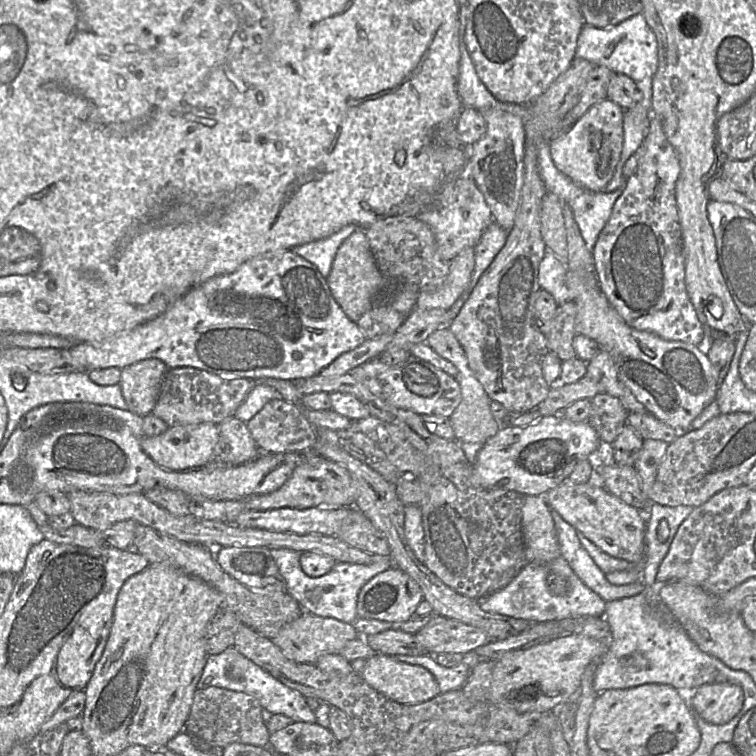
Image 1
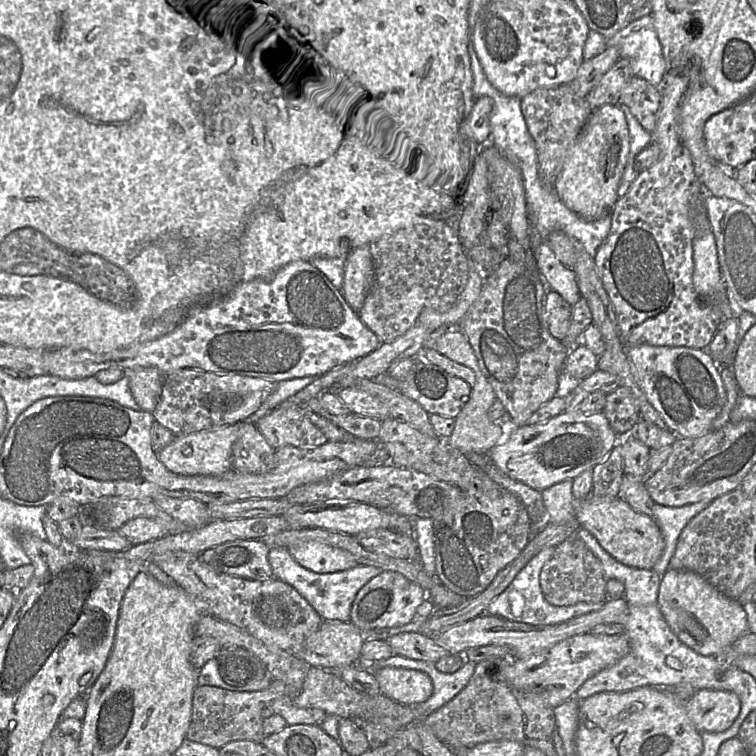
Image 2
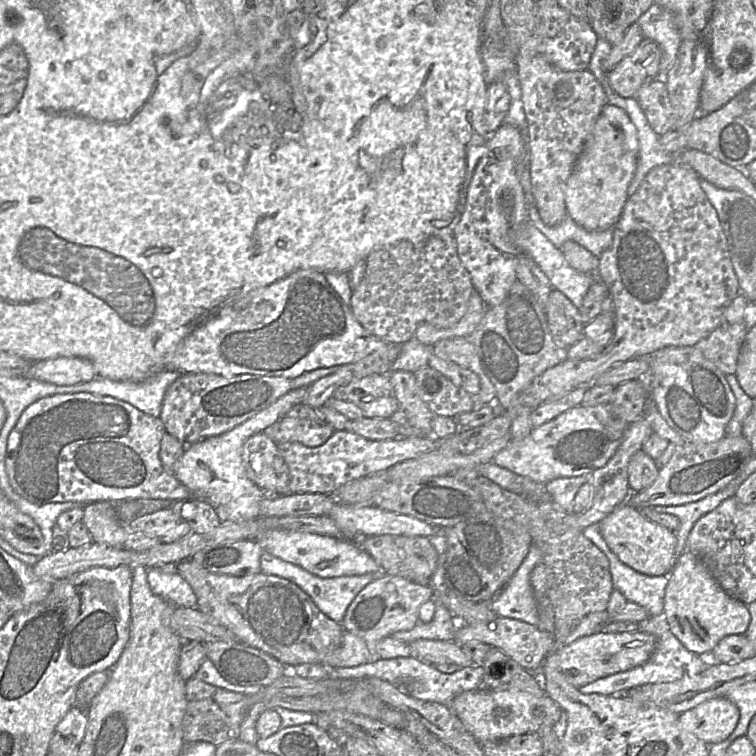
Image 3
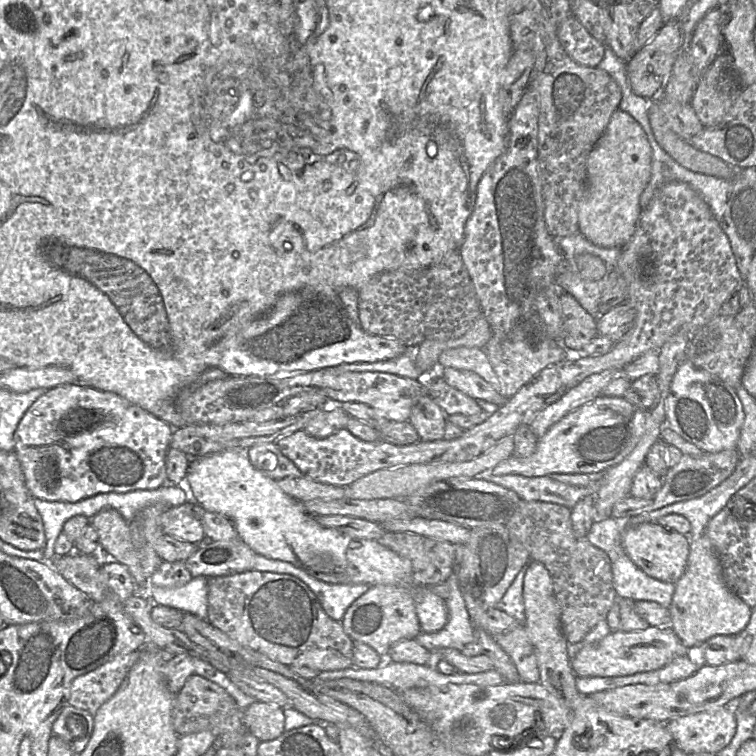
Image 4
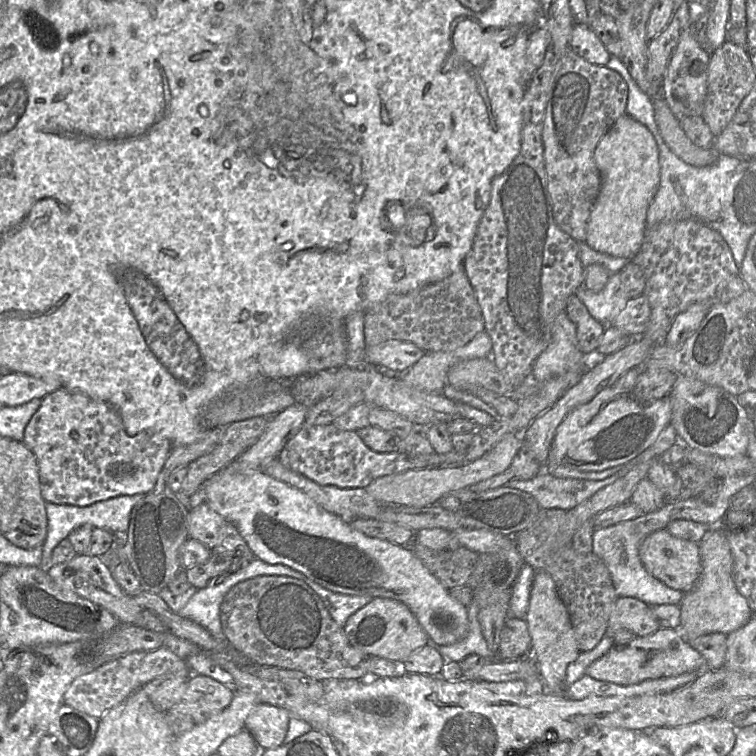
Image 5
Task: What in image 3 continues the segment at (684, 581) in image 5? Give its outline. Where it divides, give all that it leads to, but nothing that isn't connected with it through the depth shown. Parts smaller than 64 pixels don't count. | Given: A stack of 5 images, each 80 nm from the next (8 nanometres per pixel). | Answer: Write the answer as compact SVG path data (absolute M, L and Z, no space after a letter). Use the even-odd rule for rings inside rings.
M624 503L598 523L611 551L624 564L647 576L670 575L676 562L676 533L646 518L638 509Z

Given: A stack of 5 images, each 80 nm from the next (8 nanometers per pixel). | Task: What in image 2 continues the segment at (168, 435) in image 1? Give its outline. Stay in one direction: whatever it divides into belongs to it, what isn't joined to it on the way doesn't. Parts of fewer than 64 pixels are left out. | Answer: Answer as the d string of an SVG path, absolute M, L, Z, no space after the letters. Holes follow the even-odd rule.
M244 421L232 425L175 436L175 439L158 452L159 460L172 472L181 475L223 476L233 471L232 445L240 436Z

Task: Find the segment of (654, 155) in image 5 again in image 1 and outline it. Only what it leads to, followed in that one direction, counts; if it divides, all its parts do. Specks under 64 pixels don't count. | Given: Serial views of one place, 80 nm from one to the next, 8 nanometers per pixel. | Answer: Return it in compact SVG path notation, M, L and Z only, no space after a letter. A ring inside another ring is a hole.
M609 99L592 106L566 132L549 143L558 170L592 192L603 192L612 179L623 147L623 109Z

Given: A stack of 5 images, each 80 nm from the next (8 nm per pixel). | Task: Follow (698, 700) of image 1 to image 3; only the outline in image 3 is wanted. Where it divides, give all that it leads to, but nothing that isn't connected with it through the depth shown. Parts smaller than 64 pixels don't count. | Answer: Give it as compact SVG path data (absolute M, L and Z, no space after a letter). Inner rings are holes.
M727 697L707 700L679 715L682 727L707 745L724 741L739 721L737 706Z

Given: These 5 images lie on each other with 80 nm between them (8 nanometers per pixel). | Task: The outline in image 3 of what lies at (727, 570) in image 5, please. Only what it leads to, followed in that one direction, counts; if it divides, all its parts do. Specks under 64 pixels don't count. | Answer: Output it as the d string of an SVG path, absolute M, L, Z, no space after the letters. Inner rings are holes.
M684 551L667 576L663 615L671 633L686 649L697 655L709 655L724 637L746 632L751 620L747 605L719 585L701 558Z

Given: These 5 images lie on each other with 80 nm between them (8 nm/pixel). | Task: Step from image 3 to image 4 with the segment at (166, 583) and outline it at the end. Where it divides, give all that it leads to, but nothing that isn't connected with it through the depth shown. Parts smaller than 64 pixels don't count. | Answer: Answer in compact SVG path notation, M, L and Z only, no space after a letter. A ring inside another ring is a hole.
M192 577L182 587L158 587L150 581L146 588L152 603L163 605L192 614L208 621L208 581L207 577Z

